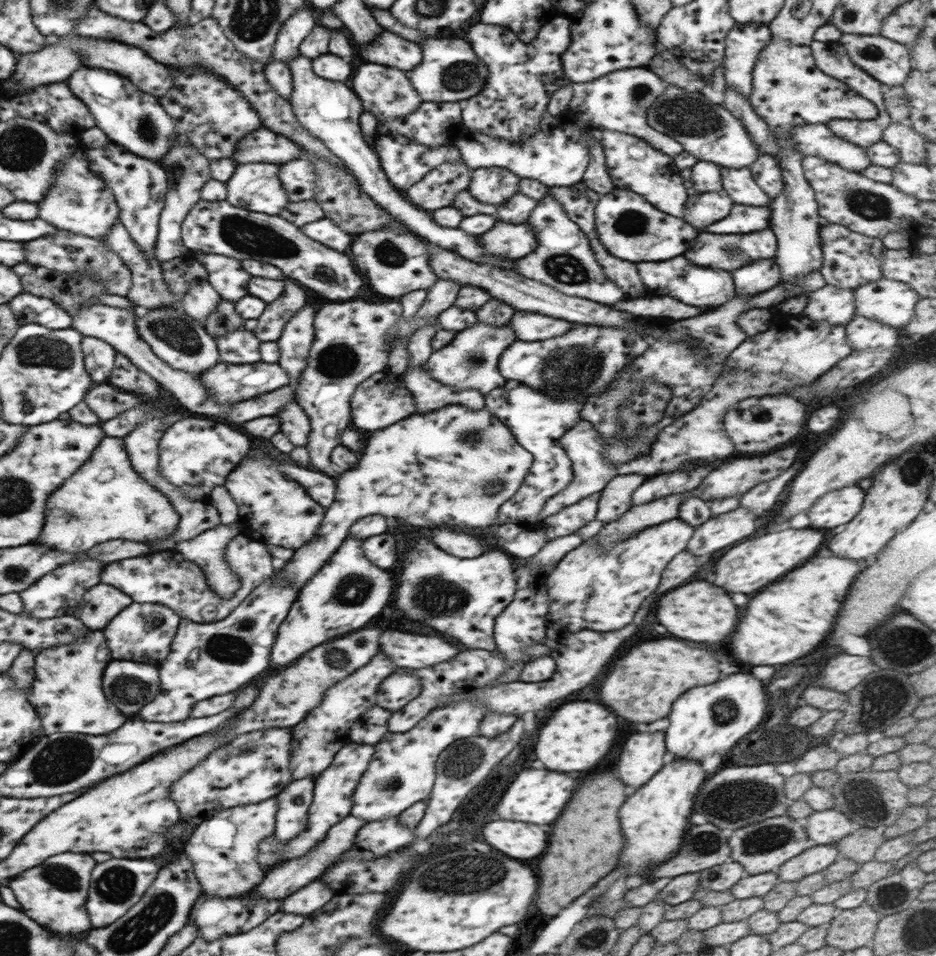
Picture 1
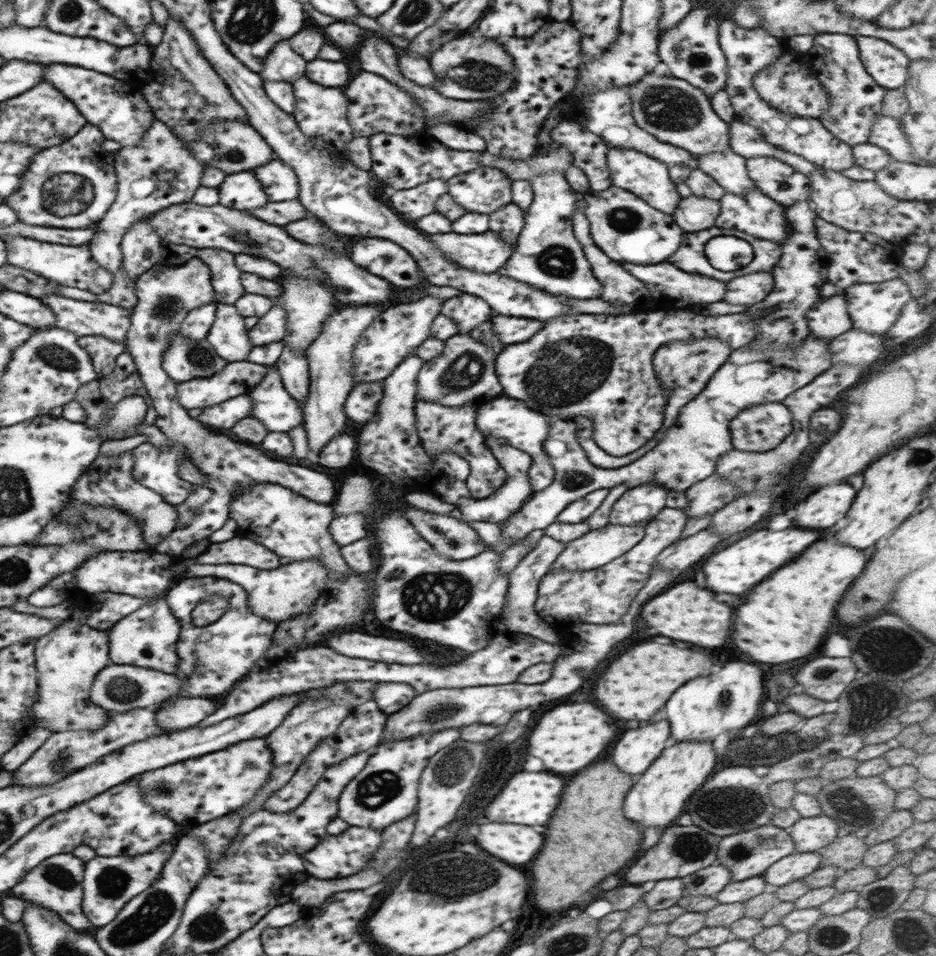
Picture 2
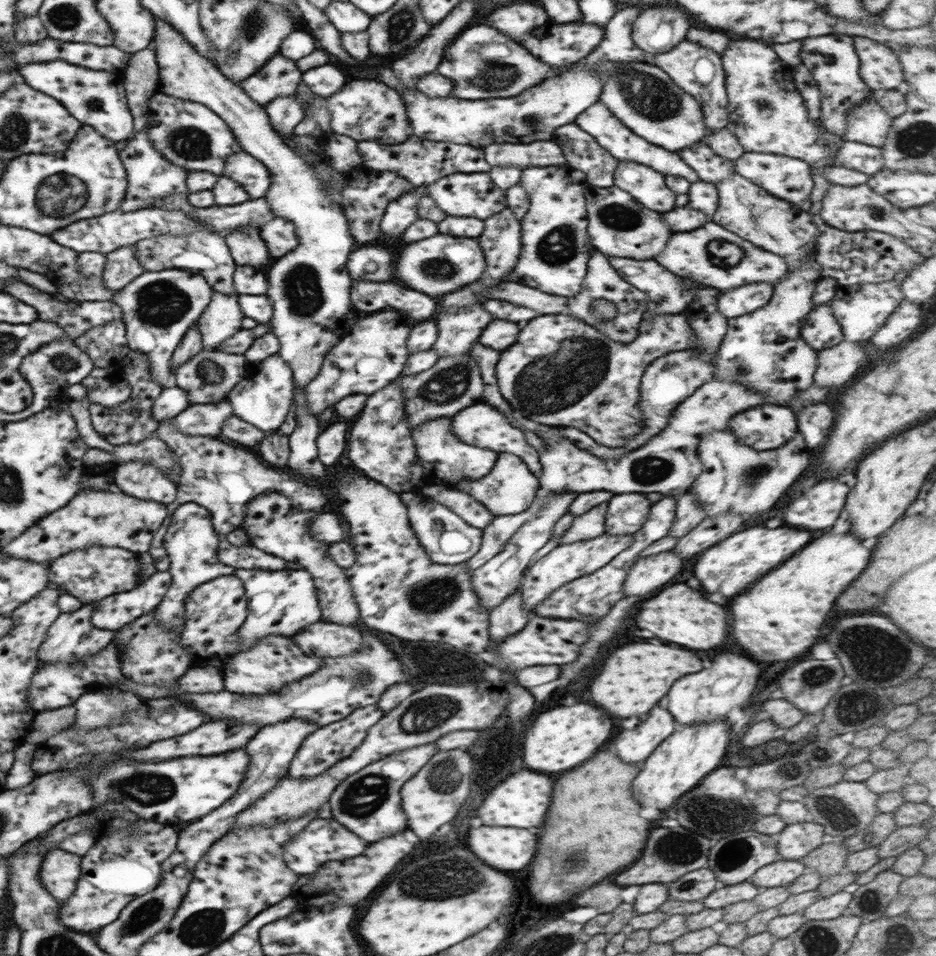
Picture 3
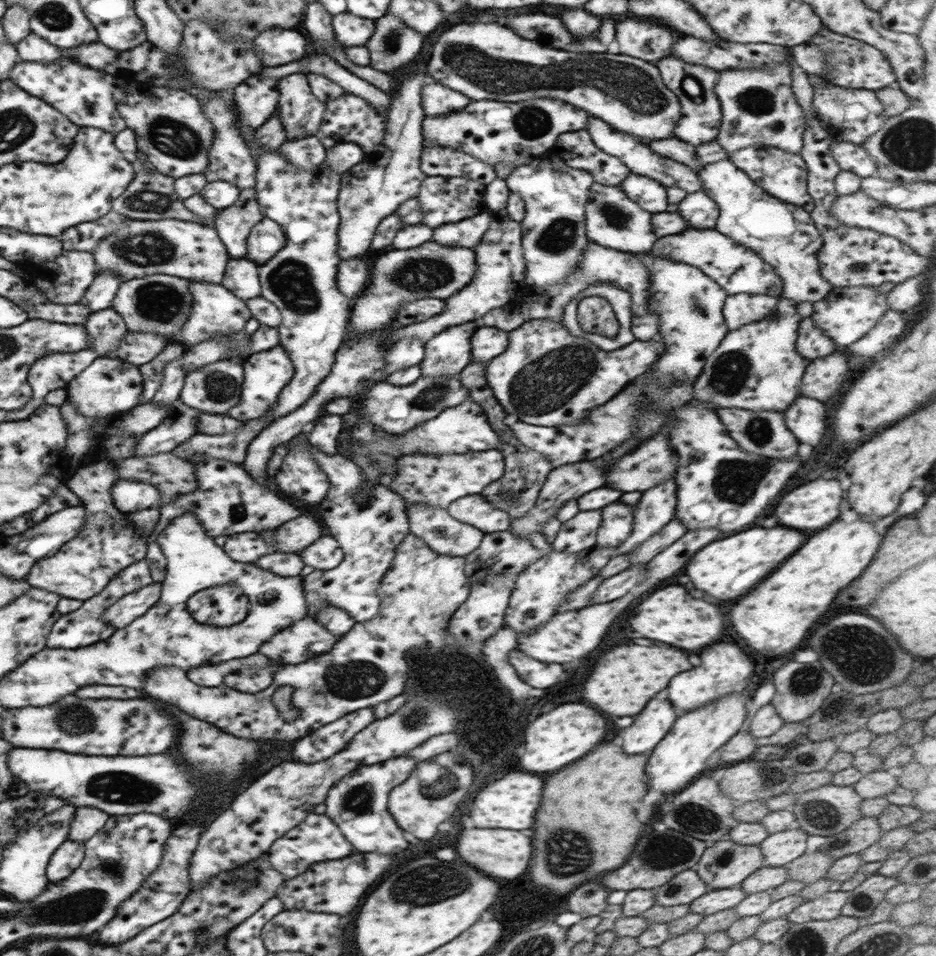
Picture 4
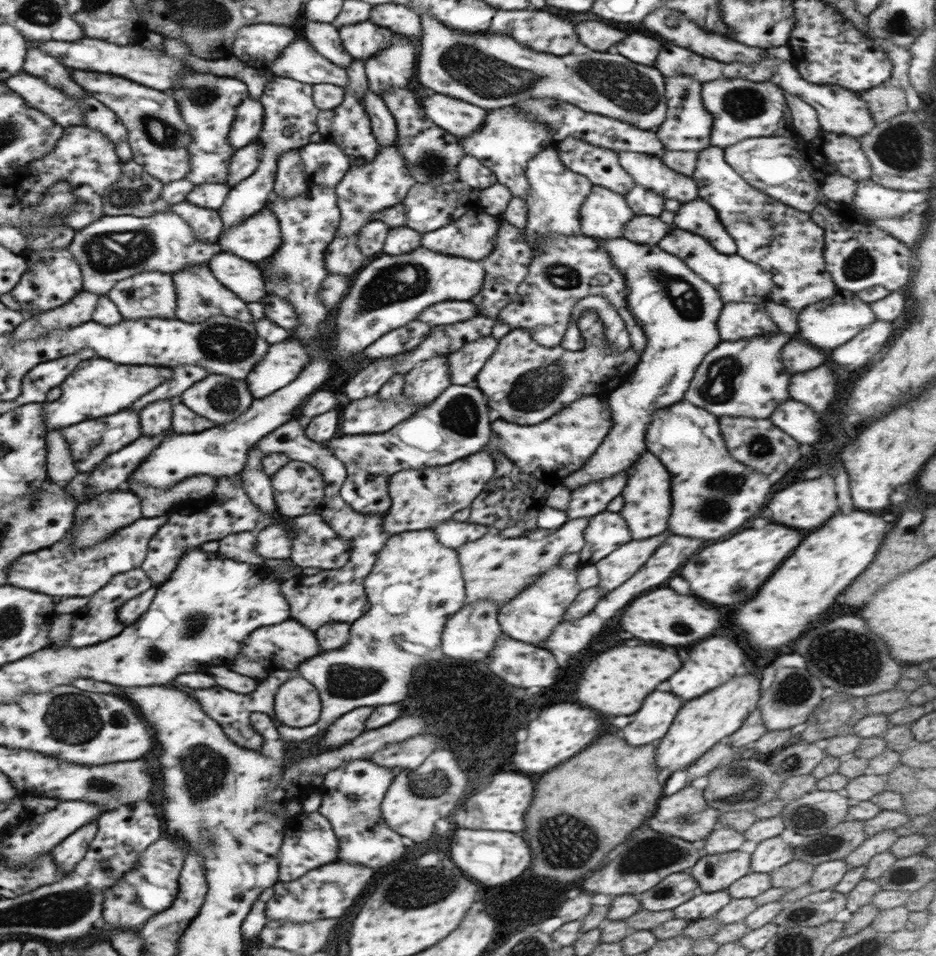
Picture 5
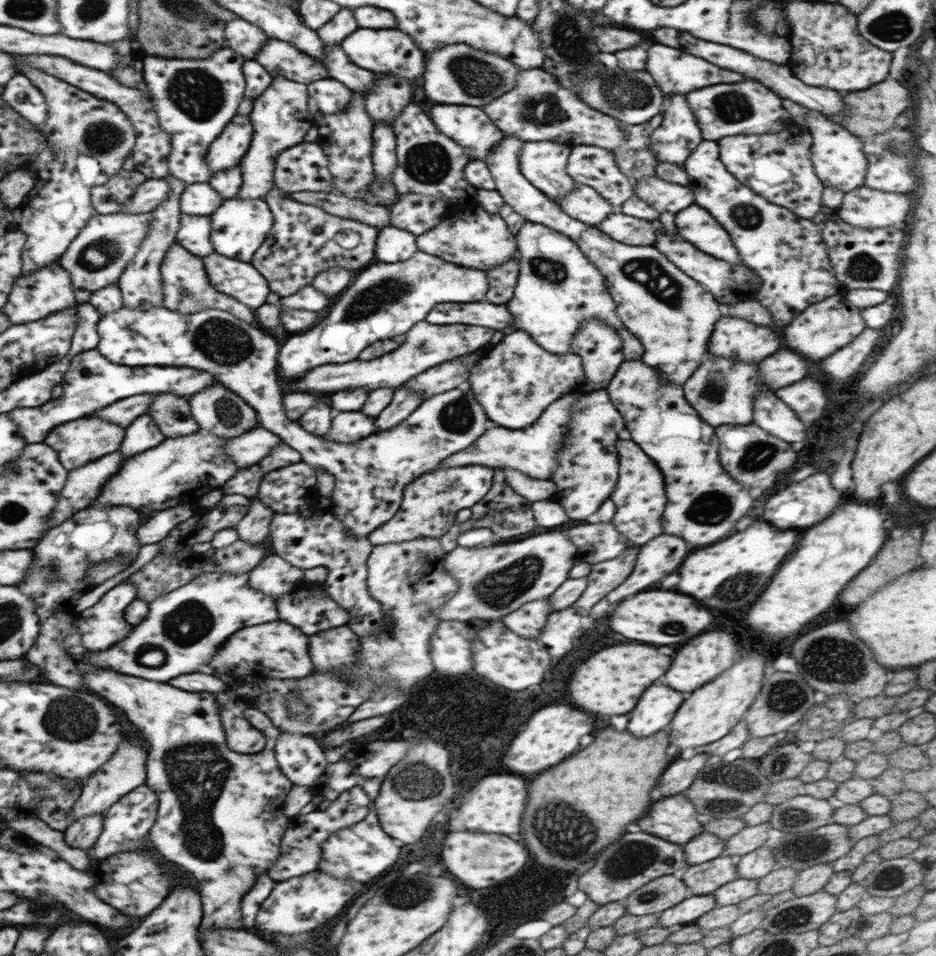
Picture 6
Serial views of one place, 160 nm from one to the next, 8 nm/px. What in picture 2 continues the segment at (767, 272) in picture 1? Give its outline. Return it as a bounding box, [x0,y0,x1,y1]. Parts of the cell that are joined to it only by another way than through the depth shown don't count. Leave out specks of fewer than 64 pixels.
[724,272,772,306]

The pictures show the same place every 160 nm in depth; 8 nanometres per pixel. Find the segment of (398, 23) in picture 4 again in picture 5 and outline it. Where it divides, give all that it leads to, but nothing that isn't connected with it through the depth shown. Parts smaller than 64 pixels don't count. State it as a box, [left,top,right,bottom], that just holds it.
[365,34,416,95]

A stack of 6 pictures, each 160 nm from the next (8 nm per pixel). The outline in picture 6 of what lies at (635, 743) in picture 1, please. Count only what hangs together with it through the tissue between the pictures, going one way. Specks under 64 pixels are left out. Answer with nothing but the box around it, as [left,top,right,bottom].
[628,686,687,738]

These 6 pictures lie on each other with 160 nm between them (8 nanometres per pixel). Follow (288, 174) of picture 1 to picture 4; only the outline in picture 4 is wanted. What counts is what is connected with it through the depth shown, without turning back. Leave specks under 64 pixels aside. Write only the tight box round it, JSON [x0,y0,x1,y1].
[200,89,257,190]

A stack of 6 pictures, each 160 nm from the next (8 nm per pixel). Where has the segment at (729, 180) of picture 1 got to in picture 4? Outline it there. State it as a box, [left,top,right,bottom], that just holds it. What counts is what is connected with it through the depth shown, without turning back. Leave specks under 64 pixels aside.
[638,136,704,173]

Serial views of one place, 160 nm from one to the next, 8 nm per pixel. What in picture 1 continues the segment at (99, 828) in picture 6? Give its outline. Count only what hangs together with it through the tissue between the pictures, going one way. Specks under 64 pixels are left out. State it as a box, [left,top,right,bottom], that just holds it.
[8,853,96,935]

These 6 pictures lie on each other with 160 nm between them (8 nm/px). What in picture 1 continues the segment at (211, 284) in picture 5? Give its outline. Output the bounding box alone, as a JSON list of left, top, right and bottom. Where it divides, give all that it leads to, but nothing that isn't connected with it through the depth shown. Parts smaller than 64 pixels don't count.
[217,328,262,365]

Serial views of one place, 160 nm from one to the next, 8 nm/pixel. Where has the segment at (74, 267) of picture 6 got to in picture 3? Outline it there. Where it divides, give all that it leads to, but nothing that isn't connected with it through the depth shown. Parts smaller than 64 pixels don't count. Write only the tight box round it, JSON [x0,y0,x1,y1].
[133,231,237,295]

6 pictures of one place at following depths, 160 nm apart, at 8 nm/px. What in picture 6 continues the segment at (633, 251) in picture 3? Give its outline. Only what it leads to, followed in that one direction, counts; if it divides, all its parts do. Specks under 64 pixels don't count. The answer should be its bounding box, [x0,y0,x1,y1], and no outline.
[559,182,621,227]

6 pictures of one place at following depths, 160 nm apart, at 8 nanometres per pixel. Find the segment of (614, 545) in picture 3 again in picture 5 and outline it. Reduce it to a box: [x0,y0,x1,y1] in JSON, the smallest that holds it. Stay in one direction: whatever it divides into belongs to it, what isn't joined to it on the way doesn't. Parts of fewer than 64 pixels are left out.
[497,564,583,646]

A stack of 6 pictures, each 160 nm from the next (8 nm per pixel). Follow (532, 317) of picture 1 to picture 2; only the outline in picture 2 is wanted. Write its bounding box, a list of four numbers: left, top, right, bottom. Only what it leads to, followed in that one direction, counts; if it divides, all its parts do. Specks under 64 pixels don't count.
[491,316,544,344]

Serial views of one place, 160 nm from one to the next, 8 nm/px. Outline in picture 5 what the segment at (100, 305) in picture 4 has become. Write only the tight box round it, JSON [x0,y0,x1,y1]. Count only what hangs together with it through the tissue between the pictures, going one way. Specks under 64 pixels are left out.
[12,290,102,340]

